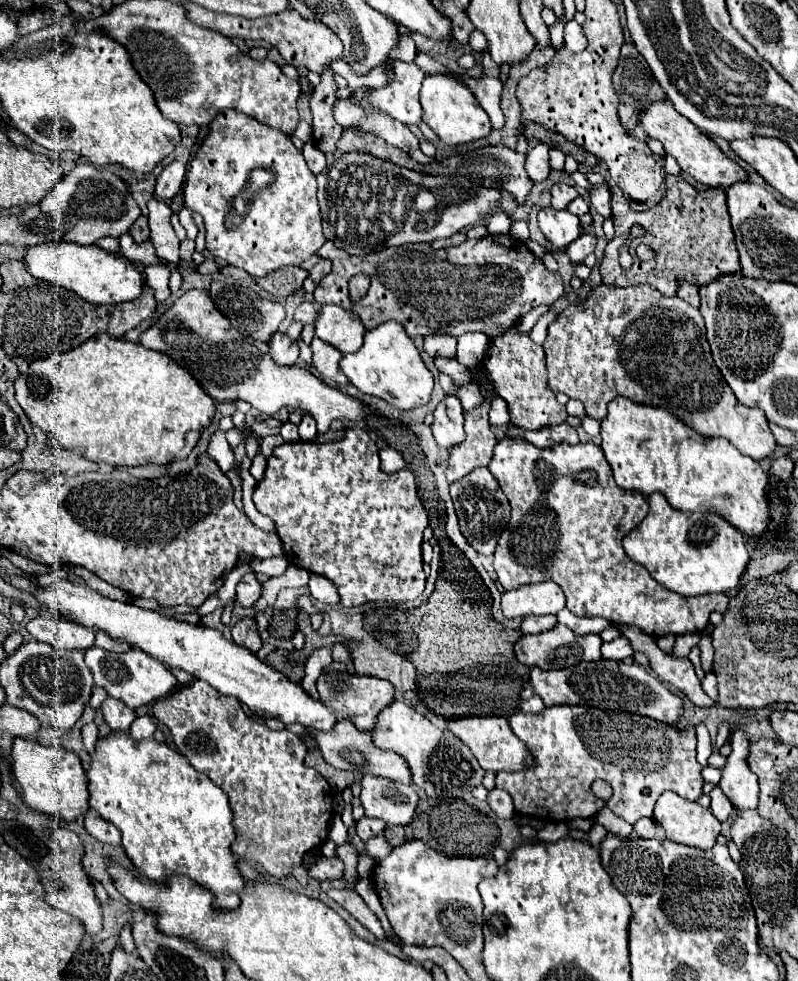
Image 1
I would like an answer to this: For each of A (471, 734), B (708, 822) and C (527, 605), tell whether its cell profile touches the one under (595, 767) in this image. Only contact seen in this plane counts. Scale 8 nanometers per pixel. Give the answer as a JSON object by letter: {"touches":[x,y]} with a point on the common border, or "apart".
{"A":{"touches":[526,748]},"B":{"touches":[676,794]},"C":"apart"}

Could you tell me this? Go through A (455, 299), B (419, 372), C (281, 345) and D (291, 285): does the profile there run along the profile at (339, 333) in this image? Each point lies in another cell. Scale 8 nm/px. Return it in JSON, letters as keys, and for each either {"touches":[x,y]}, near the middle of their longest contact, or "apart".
{"A":{"touches":[350,310]},"B":{"touches":[360,345]},"C":"apart","D":"apart"}

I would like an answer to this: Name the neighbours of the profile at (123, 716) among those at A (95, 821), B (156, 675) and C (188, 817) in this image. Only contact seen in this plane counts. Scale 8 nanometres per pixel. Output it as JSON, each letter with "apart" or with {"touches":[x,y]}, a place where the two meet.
{"A":"apart","B":{"touches":[122,702]},"C":{"touches":[120,730]}}

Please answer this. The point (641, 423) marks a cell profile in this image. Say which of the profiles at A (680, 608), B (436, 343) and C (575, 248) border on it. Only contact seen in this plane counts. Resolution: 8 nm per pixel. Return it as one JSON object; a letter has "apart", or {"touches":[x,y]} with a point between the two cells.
{"A":{"touches":[614,477]},"B":"apart","C":"apart"}

